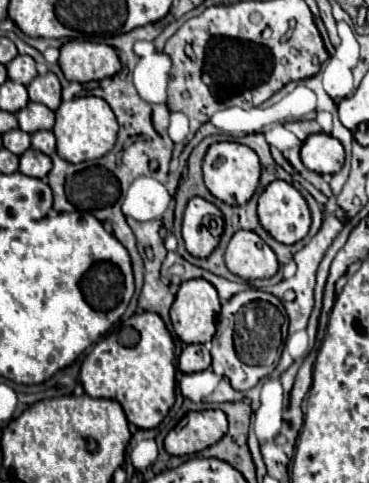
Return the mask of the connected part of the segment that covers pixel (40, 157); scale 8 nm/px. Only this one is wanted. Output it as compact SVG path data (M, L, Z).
M29 148L19 156L19 172L29 174L33 178L45 178L51 170L51 158L47 154L41 154L39 150Z

